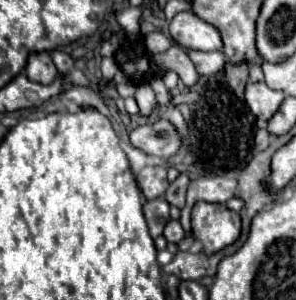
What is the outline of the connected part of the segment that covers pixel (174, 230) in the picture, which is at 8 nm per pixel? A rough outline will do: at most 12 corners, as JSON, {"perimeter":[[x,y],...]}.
{"perimeter":[[171,219],[163,235],[171,243],[179,243],[185,231],[179,221]]}

